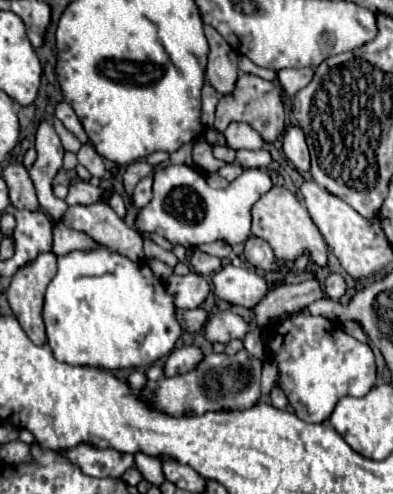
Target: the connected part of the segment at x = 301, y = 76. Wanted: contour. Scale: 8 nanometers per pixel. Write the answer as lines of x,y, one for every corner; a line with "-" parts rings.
305,67
305,69
283,69
277,73
281,87
287,95
295,95
299,89
303,89
307,83
311,83
313,79
313,69

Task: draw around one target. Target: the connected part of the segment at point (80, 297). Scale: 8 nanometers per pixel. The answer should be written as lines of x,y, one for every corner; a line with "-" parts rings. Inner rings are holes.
97,245
87,251
71,251
57,257
59,269
45,291
43,321
47,329
47,343
55,359
71,365
89,365
99,369
133,369
145,367
169,355
181,337
183,329
175,315
173,295
167,293
165,283
151,273
151,269
113,253
107,245

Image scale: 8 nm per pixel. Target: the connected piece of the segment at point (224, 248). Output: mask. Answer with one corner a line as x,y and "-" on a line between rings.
215,241
215,243
207,243
207,245
197,247
197,251
203,251
203,253
209,253
209,255
215,255
215,257
223,259
223,257
227,257
231,253
231,247
227,243

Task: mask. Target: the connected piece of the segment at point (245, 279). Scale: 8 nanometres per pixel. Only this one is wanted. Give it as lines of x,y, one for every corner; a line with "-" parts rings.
225,265
213,277
213,291
219,299
225,299
233,305
255,307
267,295
269,285
265,277
249,267

